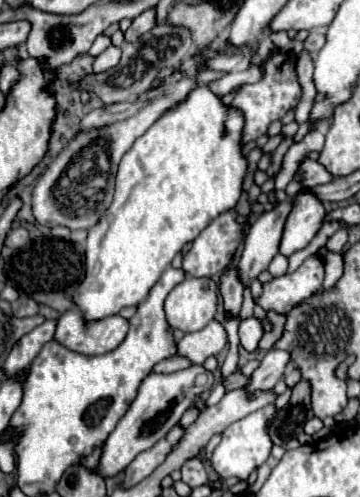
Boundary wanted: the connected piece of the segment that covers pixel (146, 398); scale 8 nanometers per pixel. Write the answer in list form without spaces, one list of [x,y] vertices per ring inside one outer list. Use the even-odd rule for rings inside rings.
[[[192,365],[190,369],[182,369],[176,373],[150,373],[142,381],[138,395],[130,405],[130,411],[120,419],[116,429],[106,439],[94,473],[98,473],[104,479],[122,473],[136,459],[136,455],[154,447],[180,421],[182,413],[194,403],[194,399],[210,391],[212,385],[214,385],[214,377],[202,365]]]

